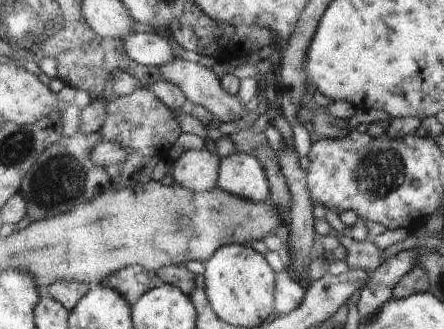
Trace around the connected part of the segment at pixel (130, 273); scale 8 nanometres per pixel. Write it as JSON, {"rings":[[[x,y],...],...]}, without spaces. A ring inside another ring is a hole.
{"rings":[[[133,265],[115,272],[102,283],[103,286],[111,286],[113,290],[117,290],[132,305],[137,304],[147,292],[159,284],[161,281],[156,271],[141,265]]]}

